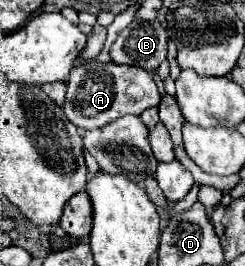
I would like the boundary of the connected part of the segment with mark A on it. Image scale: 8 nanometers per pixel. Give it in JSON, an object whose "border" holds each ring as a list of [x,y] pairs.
{"border":[[[87,62],[73,68],[67,80],[67,98],[63,104],[65,116],[83,130],[101,128],[125,114],[139,116],[143,110],[157,106],[161,94],[153,82],[153,76],[137,66],[119,66],[119,64],[101,64]]]}

